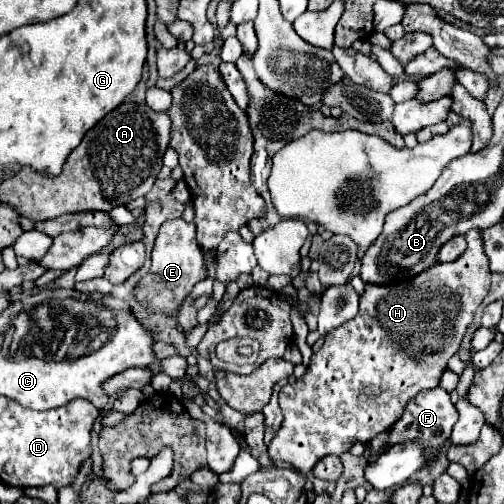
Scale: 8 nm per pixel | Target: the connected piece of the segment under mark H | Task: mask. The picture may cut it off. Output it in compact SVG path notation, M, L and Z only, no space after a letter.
M480 228L466 234L468 248L460 258L456 258L456 262L436 262L436 266L430 266L430 270L424 270L424 274L410 280L406 278L404 282L366 286L364 294L360 296L360 314L326 334L324 346L312 356L306 374L280 390L284 420L270 442L270 458L274 462L280 464L282 460L302 472L308 472L324 456L340 456L356 442L370 442L376 434L384 432L400 418L406 402L410 402L420 390L438 386L448 360L462 344L464 324L468 330L476 308L490 290L492 272L488 270L488 256L482 250L480 234Z

